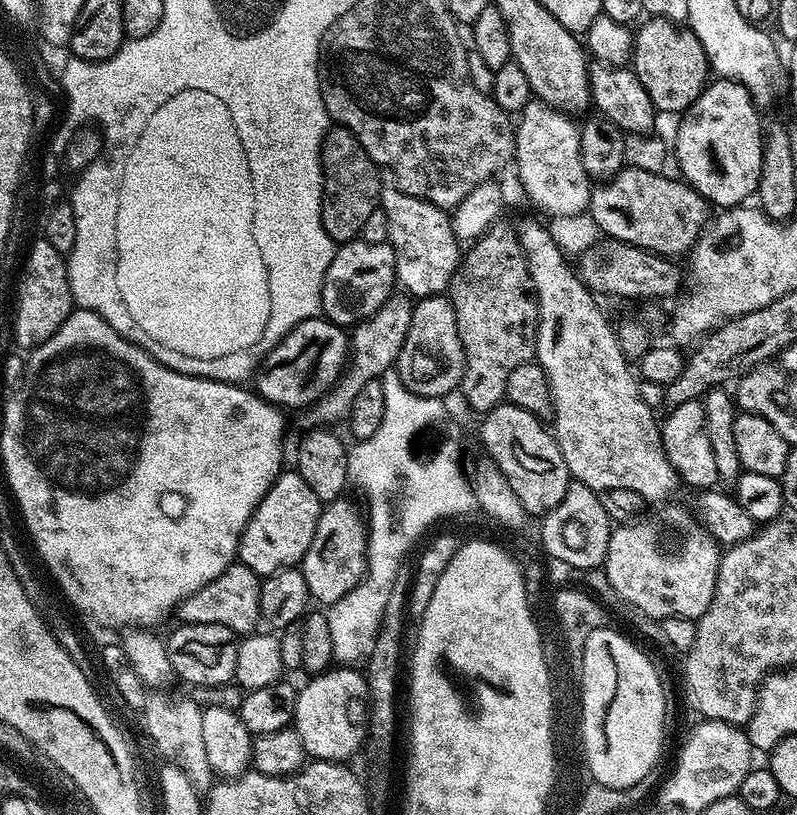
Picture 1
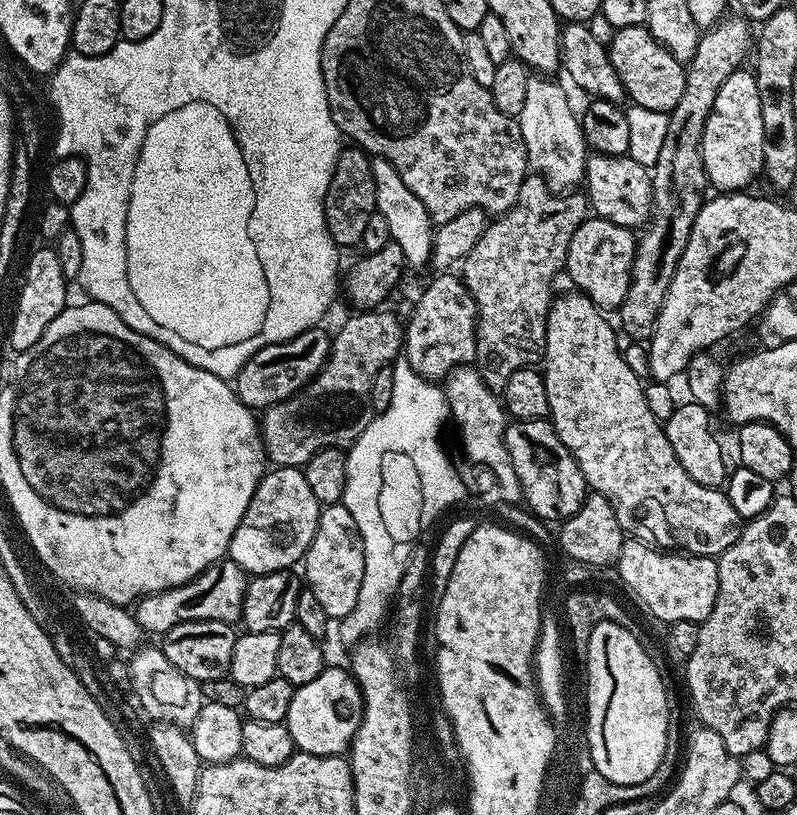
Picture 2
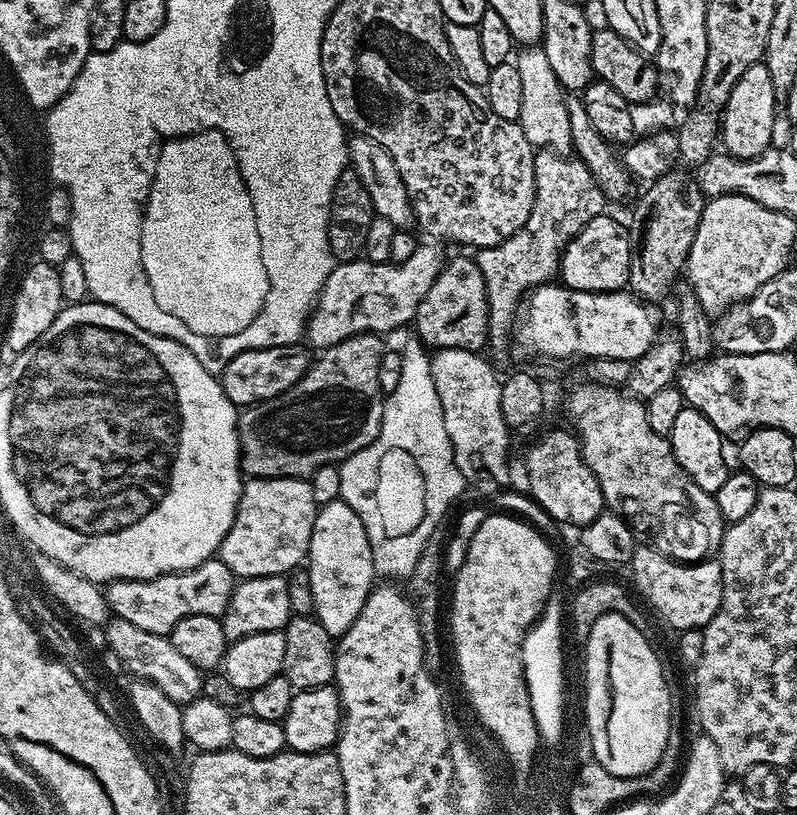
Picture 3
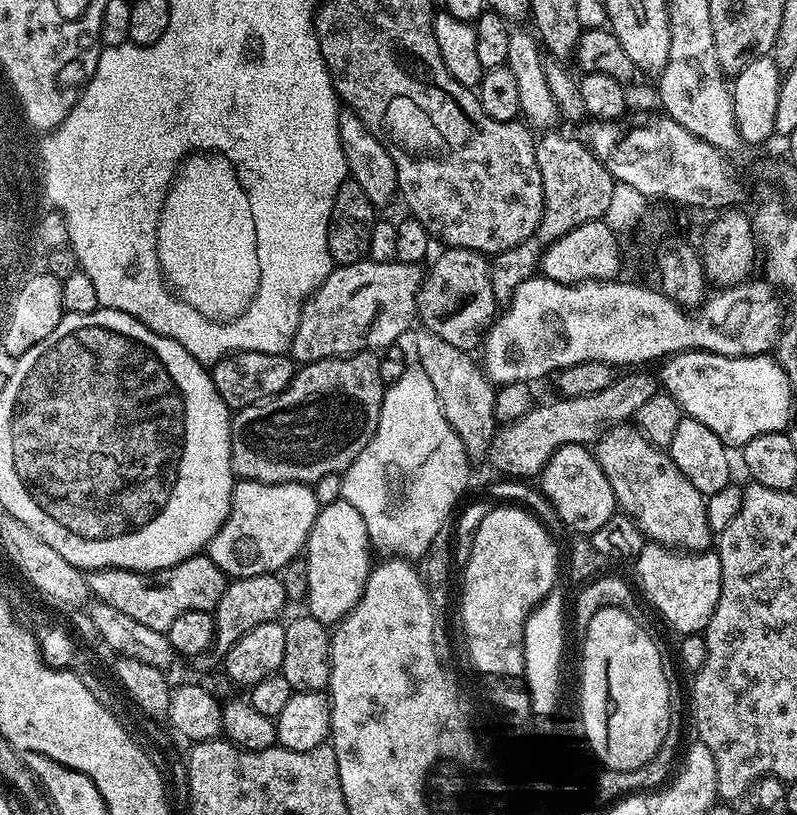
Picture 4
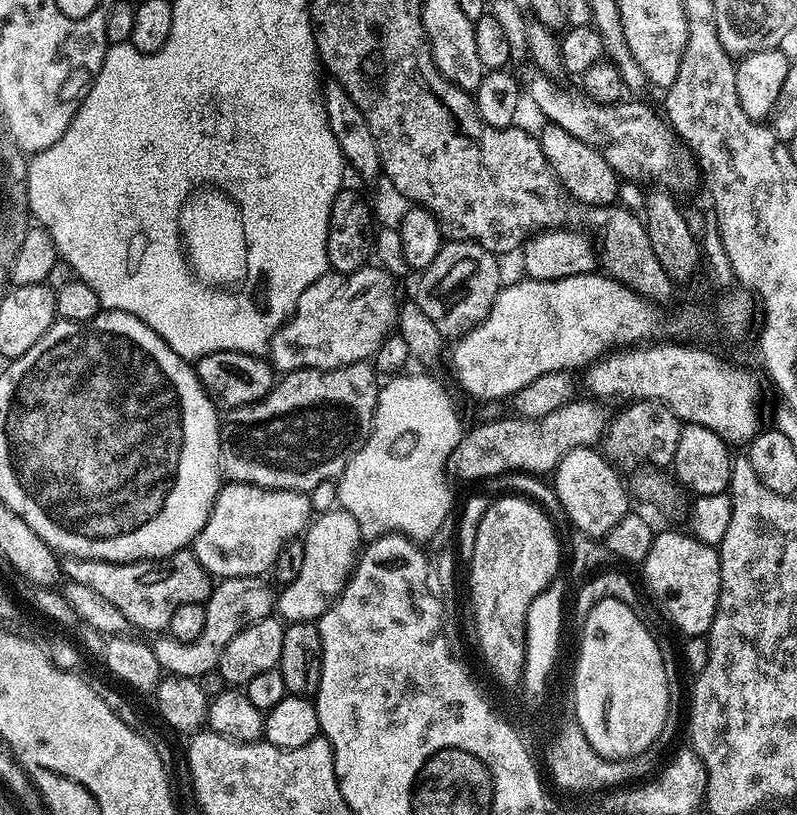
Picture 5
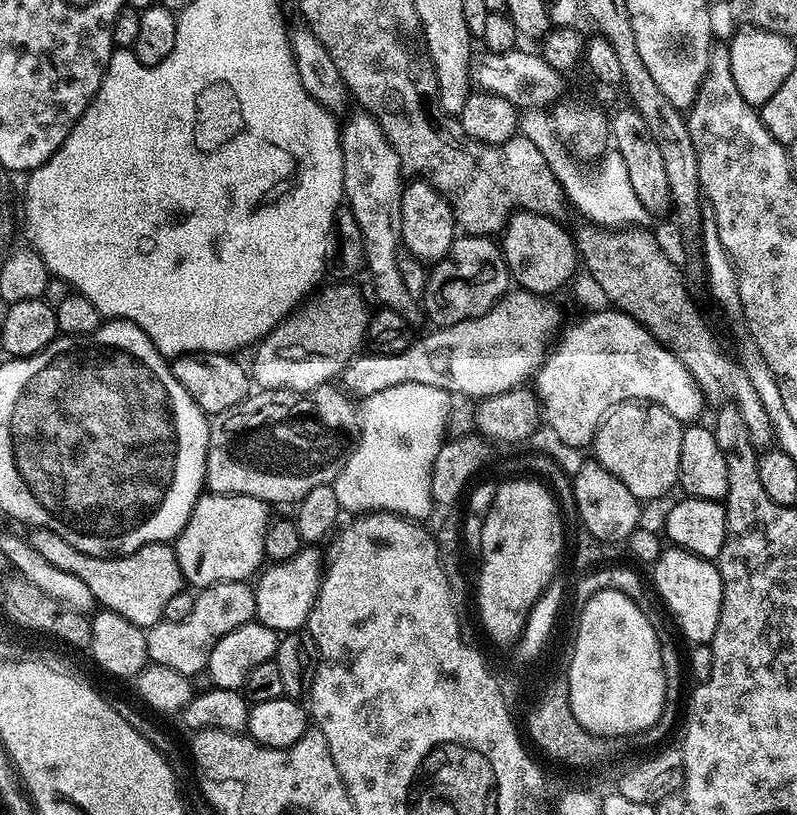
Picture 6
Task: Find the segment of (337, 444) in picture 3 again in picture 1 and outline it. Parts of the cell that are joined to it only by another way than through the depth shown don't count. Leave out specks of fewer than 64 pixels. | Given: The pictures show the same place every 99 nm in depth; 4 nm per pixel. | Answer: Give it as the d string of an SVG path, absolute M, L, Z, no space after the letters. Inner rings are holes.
M393 294L370 318L361 320L350 332L350 355L340 379L332 388L303 409L304 428L313 430L325 426L343 425L351 414L354 398L366 386L366 382L379 380L385 372L395 365L398 354L402 350L402 342L406 342L406 333L410 330L413 301L404 294ZM400 295L400 296L399 296Z

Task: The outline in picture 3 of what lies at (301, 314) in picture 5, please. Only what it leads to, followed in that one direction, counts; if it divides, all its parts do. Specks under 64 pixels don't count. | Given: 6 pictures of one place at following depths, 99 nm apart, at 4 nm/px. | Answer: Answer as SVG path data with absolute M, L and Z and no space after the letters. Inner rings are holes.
M424 243L401 264L372 264L363 258L337 263L330 278L326 278L316 299L316 307L308 317L307 343L313 349L323 350L363 332L385 334L403 324L411 325L422 298L426 298L426 290L434 286L434 278L438 278L441 267L439 250Z

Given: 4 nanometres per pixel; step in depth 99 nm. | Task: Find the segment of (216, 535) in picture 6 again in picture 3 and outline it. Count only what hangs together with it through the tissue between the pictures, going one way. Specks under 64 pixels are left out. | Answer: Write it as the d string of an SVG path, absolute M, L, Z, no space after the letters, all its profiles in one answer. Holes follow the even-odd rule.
M266 476L249 479L240 489L236 517L226 538L220 543L218 559L226 566L230 566L230 570L238 578L282 576L299 569L305 563L308 554L317 507L311 483L307 479L295 476Z

